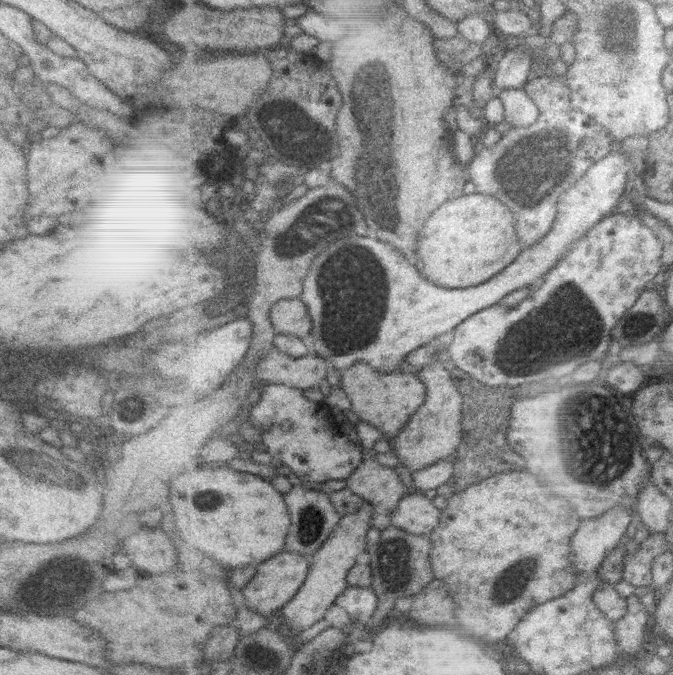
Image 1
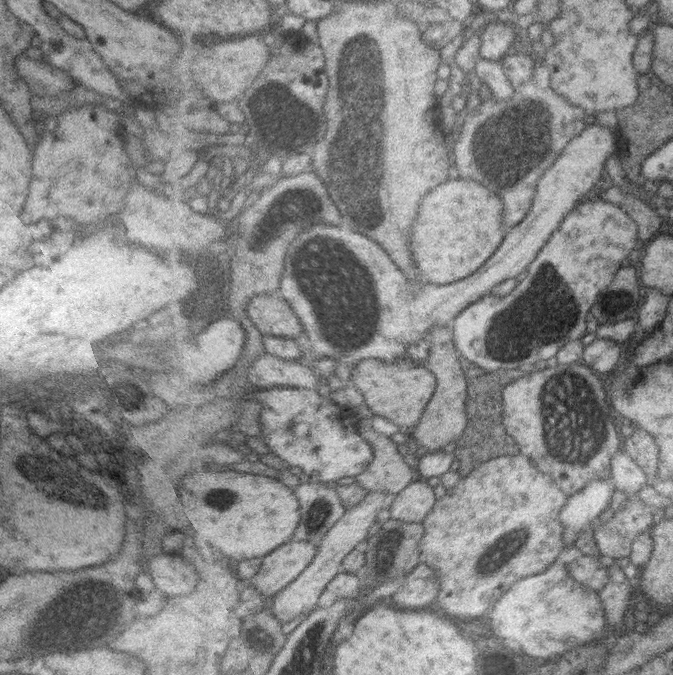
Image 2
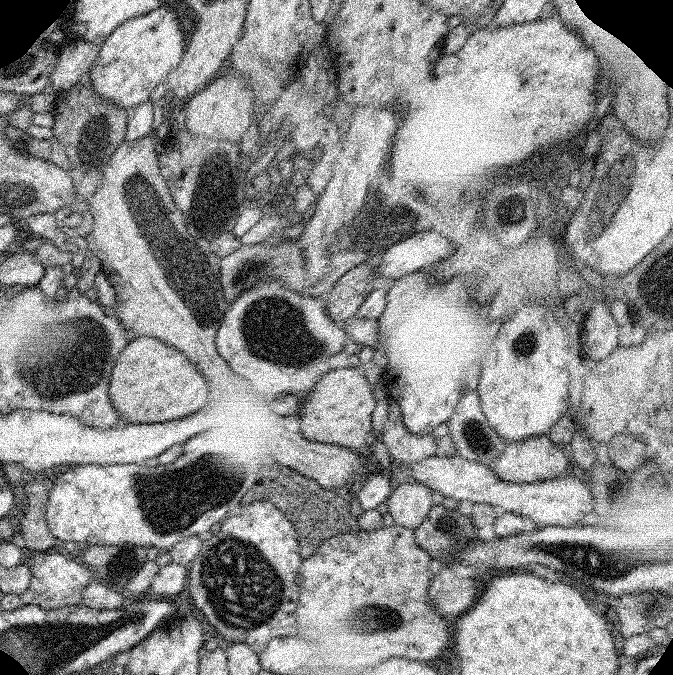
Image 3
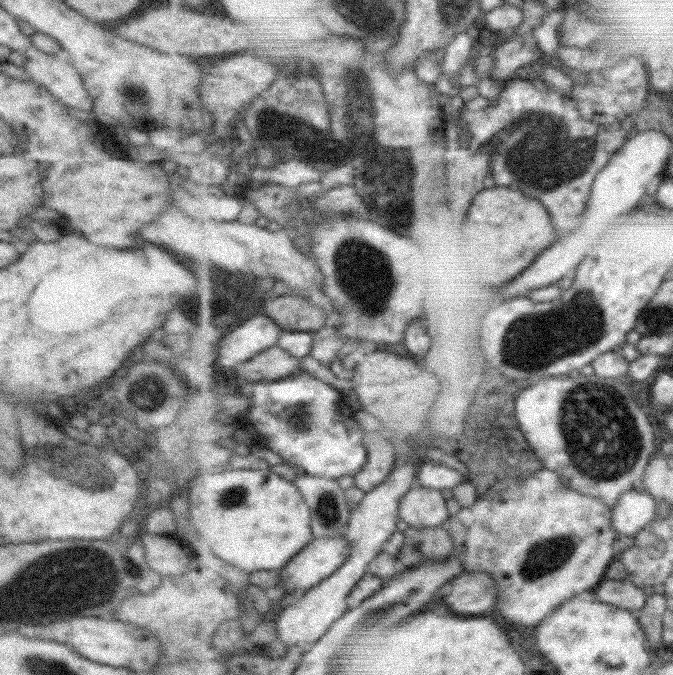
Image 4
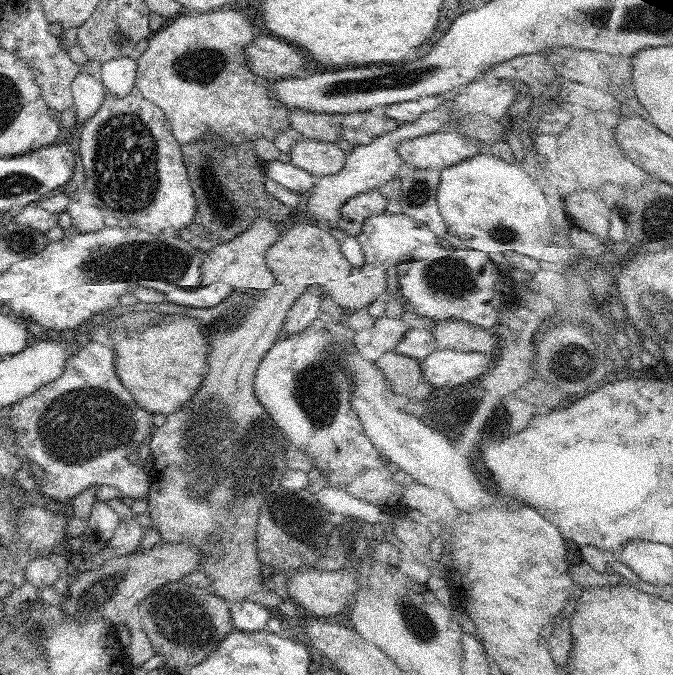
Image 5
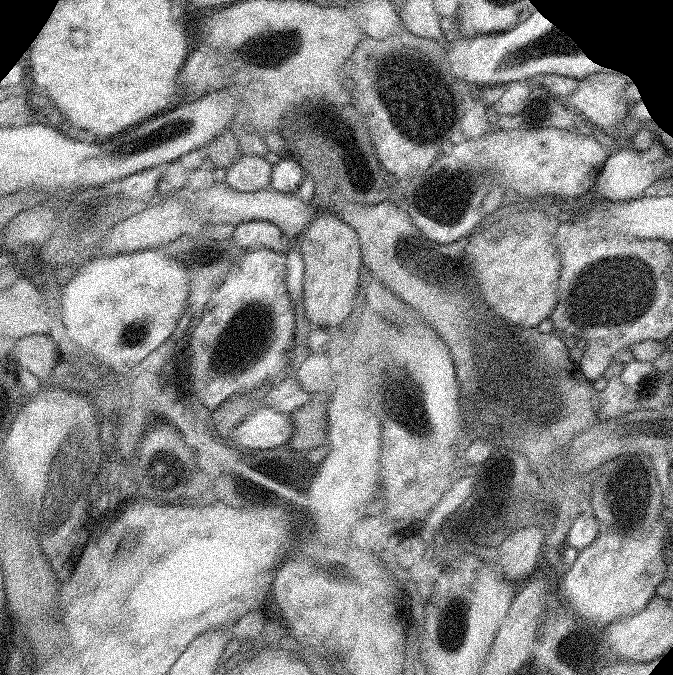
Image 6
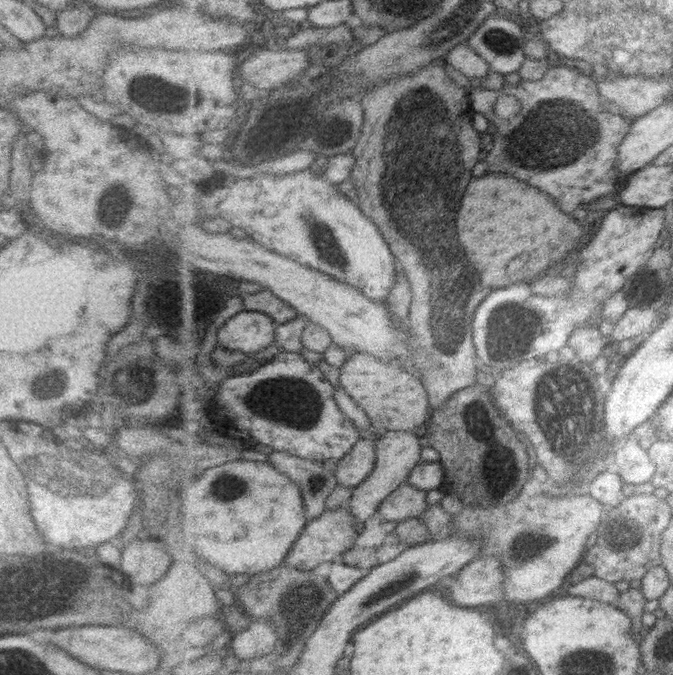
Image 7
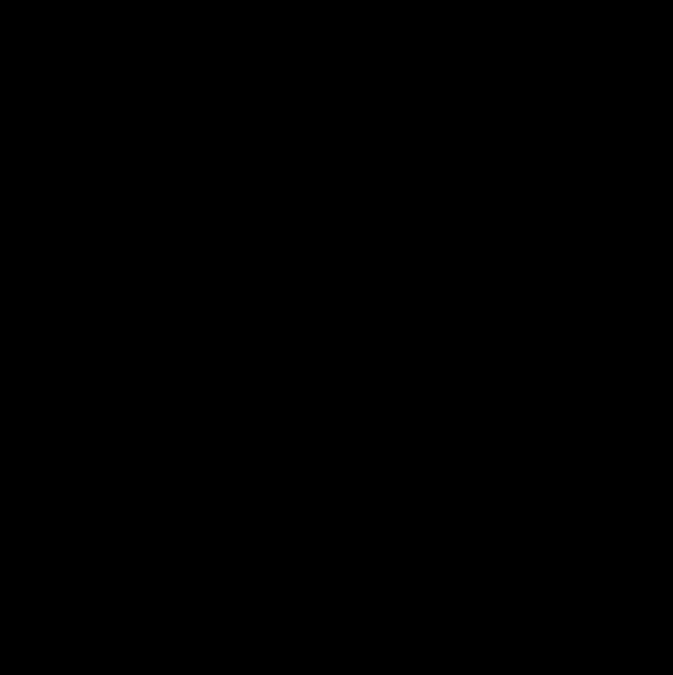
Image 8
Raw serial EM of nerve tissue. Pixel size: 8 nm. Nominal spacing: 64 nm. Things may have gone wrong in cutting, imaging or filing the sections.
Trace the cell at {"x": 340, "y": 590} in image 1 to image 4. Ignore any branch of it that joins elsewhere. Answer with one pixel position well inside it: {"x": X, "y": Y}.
{"x": 372, "y": 524}

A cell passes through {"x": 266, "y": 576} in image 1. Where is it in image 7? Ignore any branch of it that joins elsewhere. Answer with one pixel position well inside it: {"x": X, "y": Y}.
{"x": 327, "y": 540}

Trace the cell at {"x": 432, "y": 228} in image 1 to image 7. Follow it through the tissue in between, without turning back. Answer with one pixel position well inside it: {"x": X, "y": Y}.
{"x": 497, "y": 217}

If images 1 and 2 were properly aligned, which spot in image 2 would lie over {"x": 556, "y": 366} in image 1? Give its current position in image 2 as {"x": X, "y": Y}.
{"x": 541, "y": 351}

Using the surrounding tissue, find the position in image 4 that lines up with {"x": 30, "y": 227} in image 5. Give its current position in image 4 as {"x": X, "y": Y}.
{"x": 658, "y": 331}

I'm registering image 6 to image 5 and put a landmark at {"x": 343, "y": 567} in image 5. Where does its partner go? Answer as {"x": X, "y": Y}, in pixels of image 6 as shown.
{"x": 486, "y": 547}

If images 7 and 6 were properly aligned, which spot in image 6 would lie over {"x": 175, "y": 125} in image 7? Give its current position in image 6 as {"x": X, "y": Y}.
{"x": 438, "y": 590}

